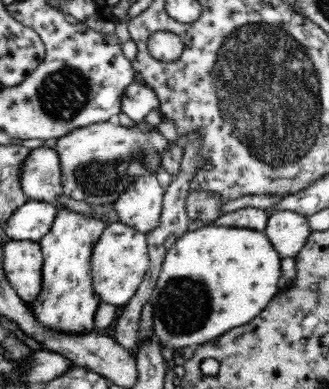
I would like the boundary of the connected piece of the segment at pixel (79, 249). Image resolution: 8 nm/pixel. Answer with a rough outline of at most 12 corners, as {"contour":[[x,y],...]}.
{"contour":[[57,209],[39,242],[45,328],[95,330],[90,260],[110,223]]}

